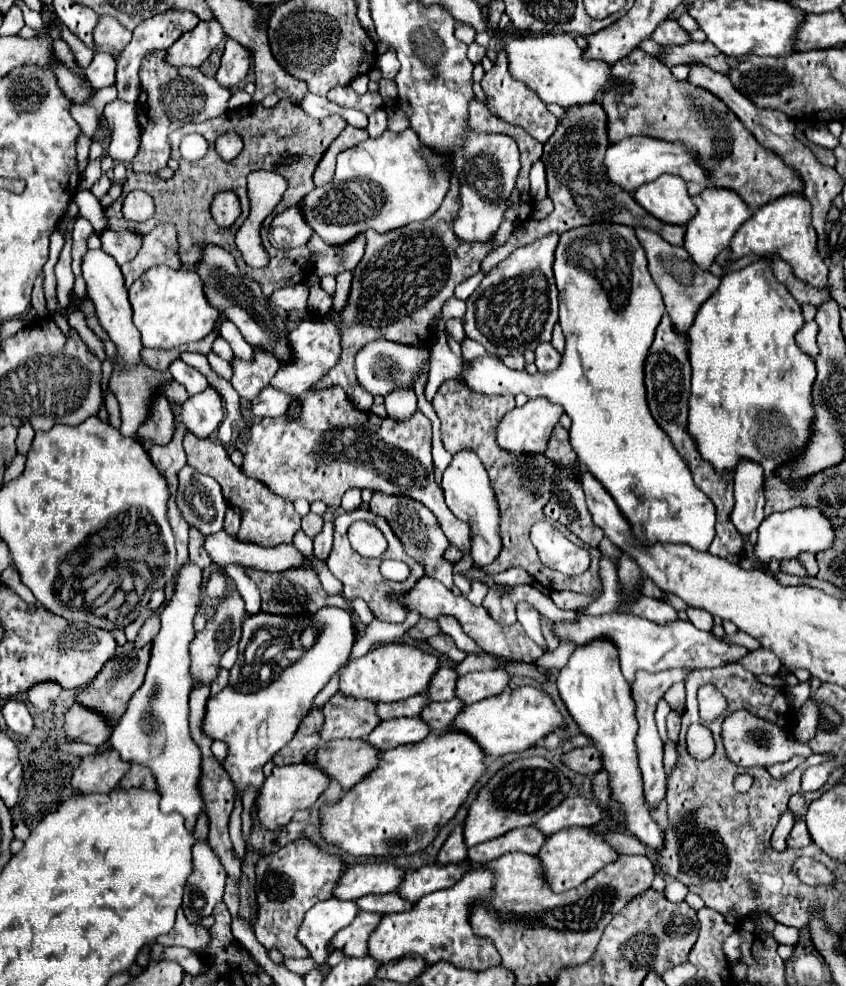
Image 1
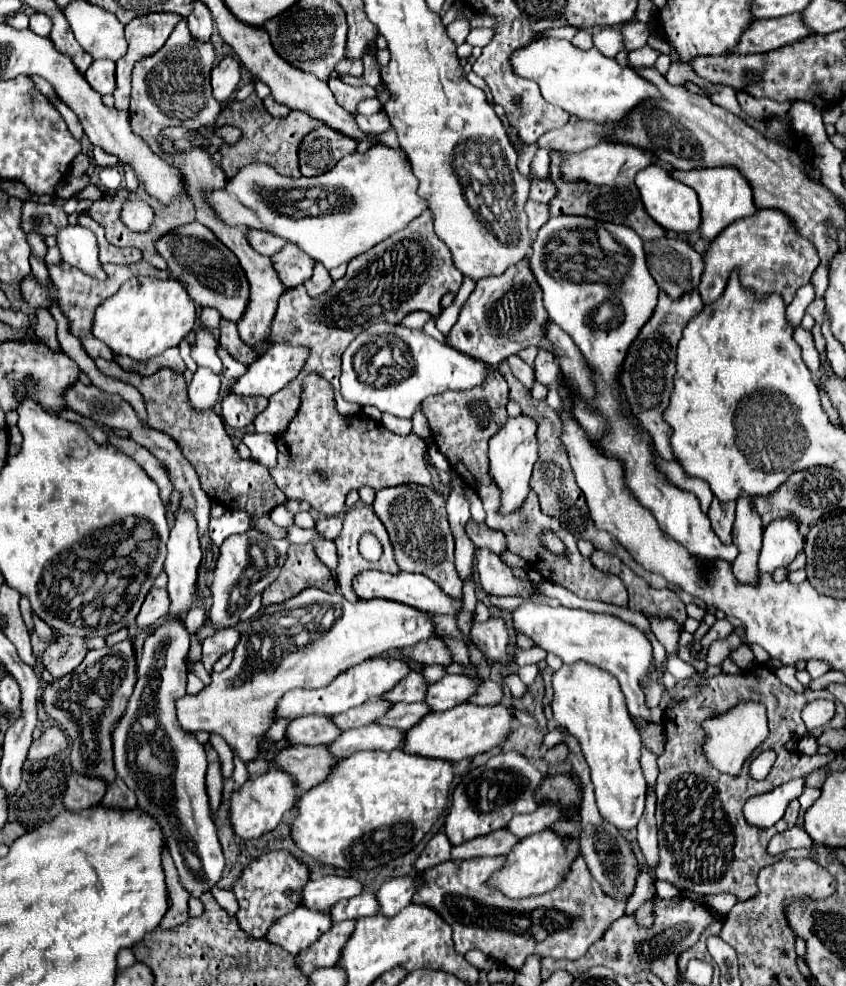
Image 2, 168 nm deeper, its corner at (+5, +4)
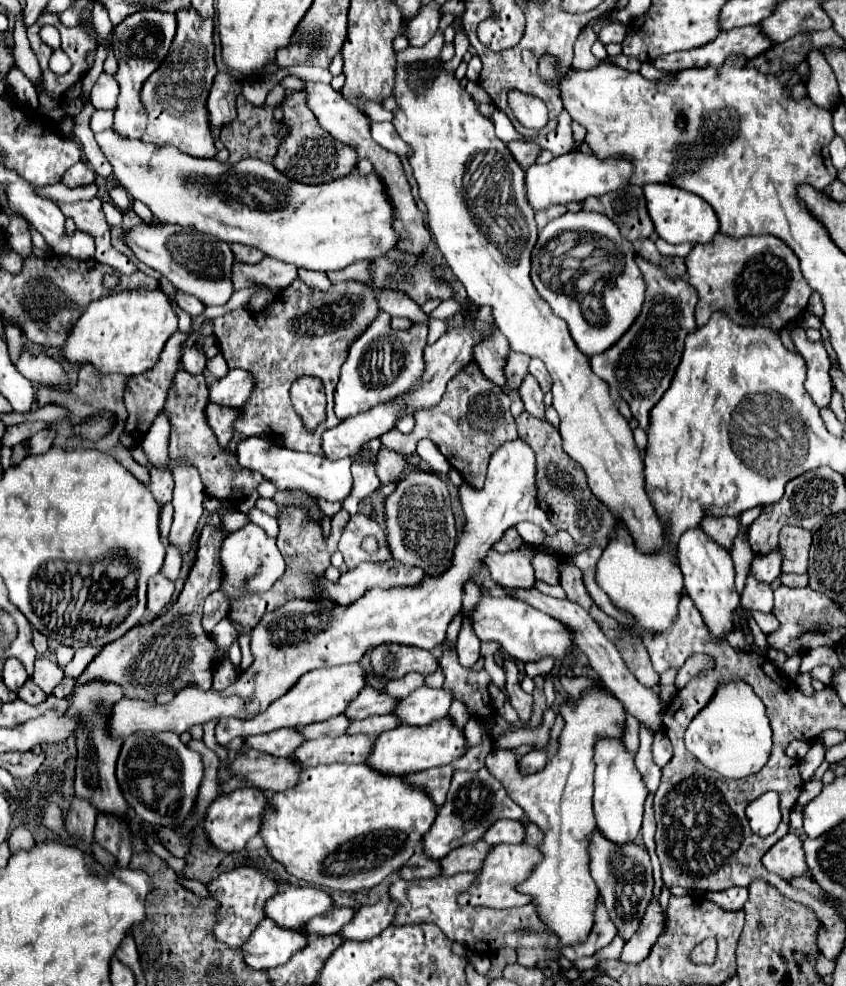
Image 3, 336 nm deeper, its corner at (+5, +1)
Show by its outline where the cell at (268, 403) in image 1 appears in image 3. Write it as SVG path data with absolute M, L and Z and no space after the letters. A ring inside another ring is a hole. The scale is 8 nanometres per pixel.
M210 403L206 407L206 417L210 427L216 433L216 439L222 447L228 445L228 441L234 437L234 419L238 419L238 409L222 407L216 403Z

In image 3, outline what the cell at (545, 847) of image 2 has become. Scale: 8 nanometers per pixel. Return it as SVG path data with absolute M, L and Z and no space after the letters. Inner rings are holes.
M520 843L520 845L494 845L484 861L484 867L472 887L460 895L462 905L486 905L494 909L510 909L530 903L530 895L522 895L518 891L518 883L524 883L530 875L534 865L542 861L542 851L538 847Z

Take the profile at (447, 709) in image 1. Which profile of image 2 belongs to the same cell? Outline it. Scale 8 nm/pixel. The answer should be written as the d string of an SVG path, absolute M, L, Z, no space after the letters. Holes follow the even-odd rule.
M414 702L414 704L392 704L388 712L376 720L376 724L396 728L400 732L410 730L418 720L422 720L430 708L426 708L426 702Z

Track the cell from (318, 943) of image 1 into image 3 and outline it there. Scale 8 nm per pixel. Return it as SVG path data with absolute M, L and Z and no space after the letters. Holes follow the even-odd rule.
M264 919L256 927L256 931L250 935L246 945L242 945L242 951L244 951L244 959L250 967L272 969L272 967L284 965L294 953L298 953L308 943L308 939L310 939L310 935L302 935L302 931L298 931L298 929L290 931L288 927L278 927L278 923L270 923L270 919Z

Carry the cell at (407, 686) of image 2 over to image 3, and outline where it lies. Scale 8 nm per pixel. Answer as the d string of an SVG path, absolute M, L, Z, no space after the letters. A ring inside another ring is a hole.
M366 687L356 701L352 701L346 709L346 715L350 719L366 719L370 715L382 715L382 713L390 713L394 711L394 707L398 707L398 699L388 695L384 689L376 689L376 687Z

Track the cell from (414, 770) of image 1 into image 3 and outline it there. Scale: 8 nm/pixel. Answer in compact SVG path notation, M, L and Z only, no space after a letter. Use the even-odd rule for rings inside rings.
M322 765L302 771L300 783L290 791L270 797L272 811L264 813L260 833L268 853L286 865L286 869L318 887L338 891L358 891L378 885L386 875L400 869L414 853L418 841L432 827L438 809L424 787L414 787L406 777L378 775L370 765Z

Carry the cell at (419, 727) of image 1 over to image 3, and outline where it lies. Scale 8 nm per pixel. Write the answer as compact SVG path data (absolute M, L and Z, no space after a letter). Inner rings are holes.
M340 735L340 737L318 737L306 741L294 759L304 767L316 767L322 763L366 763L374 745L370 735Z

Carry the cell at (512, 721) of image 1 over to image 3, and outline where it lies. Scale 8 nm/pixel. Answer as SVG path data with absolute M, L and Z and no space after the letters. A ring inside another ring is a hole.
M442 717L422 727L402 725L392 731L384 731L380 737L376 737L368 763L372 769L382 773L408 775L408 773L430 769L430 767L442 767L454 759L460 759L460 755L466 753L466 747L468 745L464 737L464 727L458 727L456 723L452 723L450 717Z

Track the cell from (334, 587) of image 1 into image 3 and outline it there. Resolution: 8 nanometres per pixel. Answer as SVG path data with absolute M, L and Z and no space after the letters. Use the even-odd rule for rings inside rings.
M250 523L240 531L230 533L222 541L222 577L220 577L220 591L228 597L230 603L242 599L248 593L264 593L268 591L276 579L284 573L284 557L276 547L276 539L268 537L262 527Z

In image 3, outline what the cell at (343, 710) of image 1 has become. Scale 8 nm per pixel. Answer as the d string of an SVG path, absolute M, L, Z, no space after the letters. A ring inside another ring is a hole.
M278 729L270 731L270 735L246 737L246 745L276 757L292 757L292 753L304 743L304 735L300 729Z

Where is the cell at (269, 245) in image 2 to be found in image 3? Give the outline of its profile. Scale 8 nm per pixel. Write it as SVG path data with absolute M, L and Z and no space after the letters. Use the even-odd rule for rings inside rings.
M240 243L232 245L232 251L234 251L234 255L236 255L240 261L244 261L244 263L258 263L258 261L264 257L262 251L254 251L254 247L242 247Z

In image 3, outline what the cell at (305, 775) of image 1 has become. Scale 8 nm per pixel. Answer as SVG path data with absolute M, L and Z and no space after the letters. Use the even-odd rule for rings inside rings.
M242 787L232 793L218 795L216 801L210 805L204 823L210 841L228 853L244 849L248 839L254 837L258 833L258 827L262 825L262 807L266 807L266 799L268 797L264 795L264 791L258 791L256 787Z

